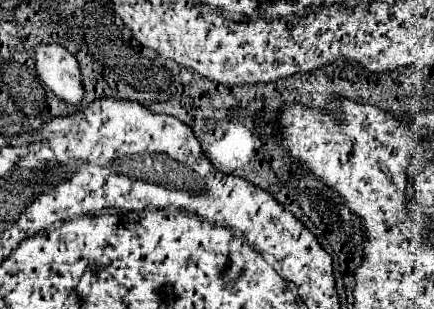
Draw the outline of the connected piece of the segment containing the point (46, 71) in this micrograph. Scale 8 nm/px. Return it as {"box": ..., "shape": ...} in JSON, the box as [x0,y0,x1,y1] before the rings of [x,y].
{"box":[35,44,85,108],"shape":[[[57,44],[39,46],[35,50],[37,74],[43,78],[47,88],[57,94],[69,106],[79,108],[85,96],[85,86],[81,82],[81,70],[77,60]]]}

